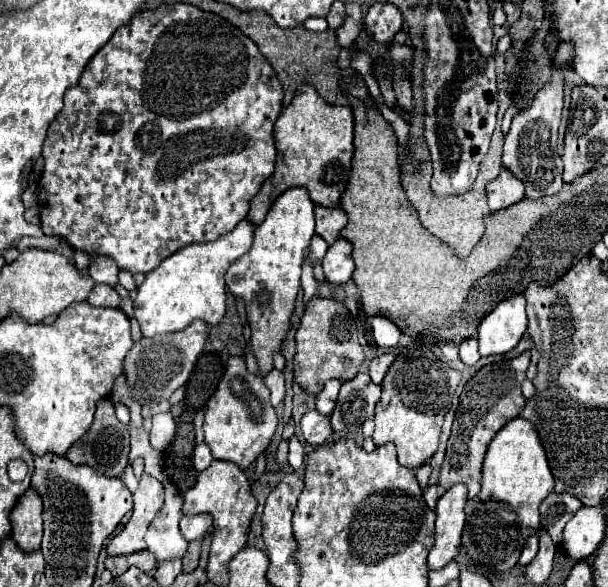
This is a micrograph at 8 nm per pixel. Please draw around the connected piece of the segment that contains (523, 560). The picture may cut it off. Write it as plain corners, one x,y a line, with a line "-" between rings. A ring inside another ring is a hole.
538,533
536,535
532,535
532,537
528,537
528,541
526,541
526,547
524,547
524,551
522,551
522,555
520,555
520,565
522,567
526,567
534,557
536,557
536,553
538,553

